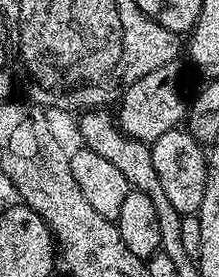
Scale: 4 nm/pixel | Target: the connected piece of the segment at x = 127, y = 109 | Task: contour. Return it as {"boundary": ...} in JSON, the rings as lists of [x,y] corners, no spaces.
{"boundary":[[[175,61],[162,68],[154,68],[154,72],[123,87],[122,97],[119,99],[118,125],[132,141],[150,144],[158,140],[158,136],[177,129],[185,121],[190,106],[186,98],[184,102],[184,90],[180,87],[180,65],[179,61]]]}

